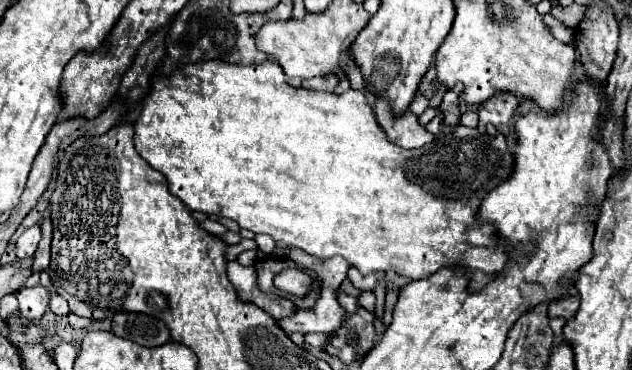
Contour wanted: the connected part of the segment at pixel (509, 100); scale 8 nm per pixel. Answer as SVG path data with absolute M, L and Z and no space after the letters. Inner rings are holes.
M500 92L500 94L488 98L488 102L482 102L478 108L478 116L480 116L478 130L484 132L486 124L492 124L492 126L496 126L496 130L506 134L516 108L518 108L518 98L514 94Z

